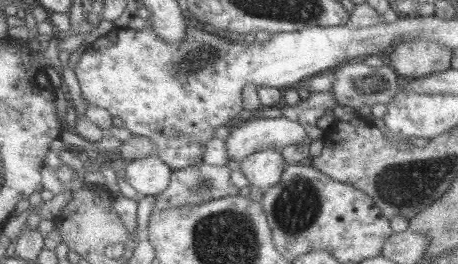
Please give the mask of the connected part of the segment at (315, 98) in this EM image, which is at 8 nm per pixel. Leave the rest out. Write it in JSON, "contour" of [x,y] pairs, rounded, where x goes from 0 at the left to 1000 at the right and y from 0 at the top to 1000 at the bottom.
{"contour":[[[723,345],[686,348],[651,398],[631,405],[614,398],[611,417],[618,439],[638,458],[651,458],[672,496],[672,519],[681,530],[703,530],[710,496],[699,489],[690,466],[712,420],[729,413],[740,390]]]}

